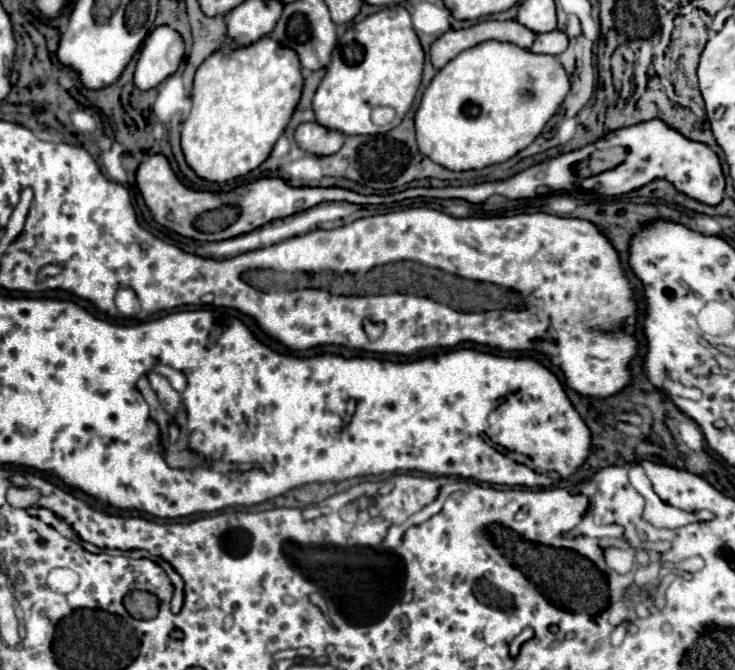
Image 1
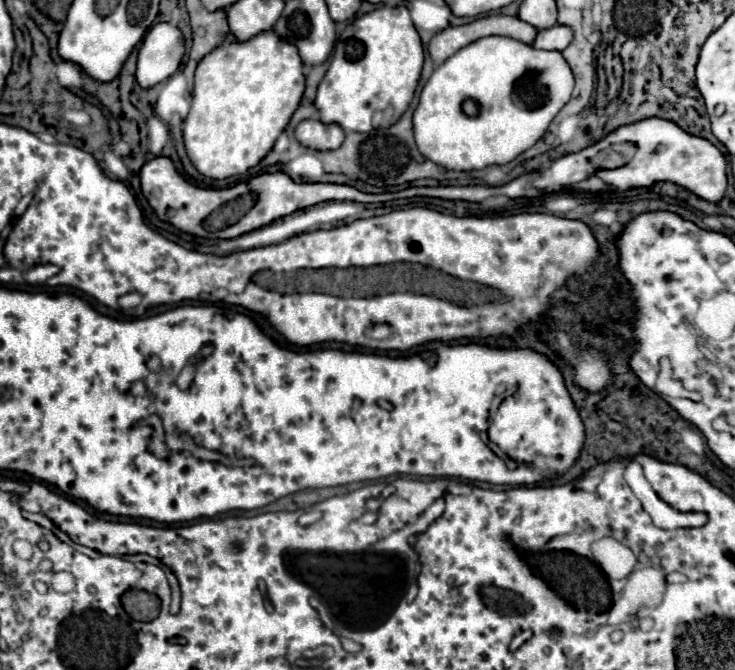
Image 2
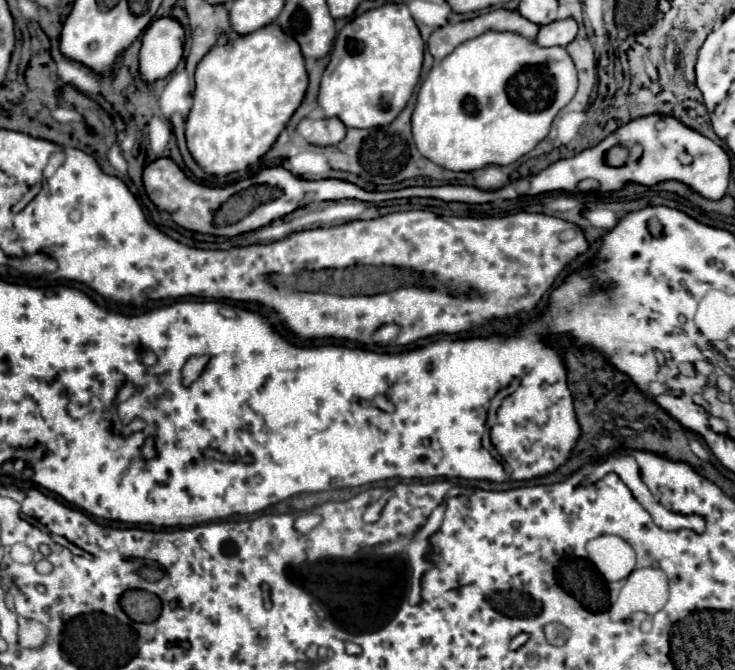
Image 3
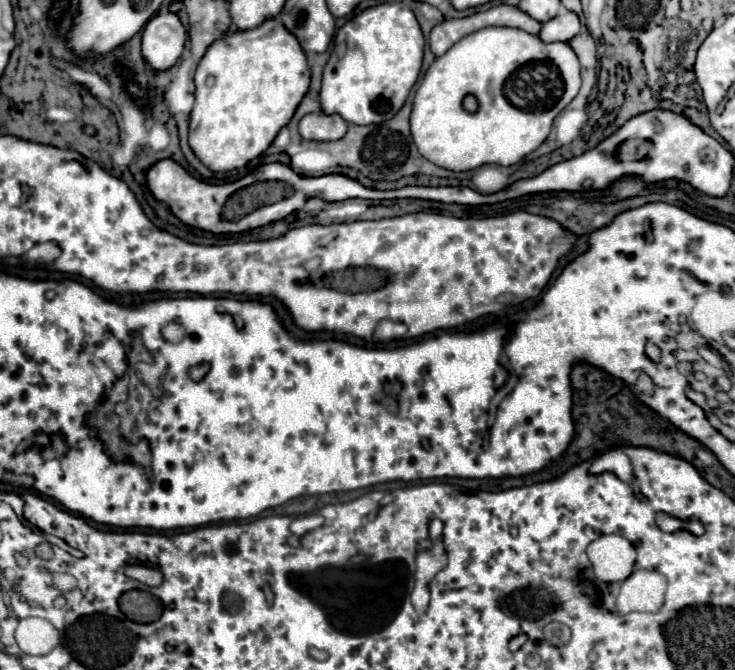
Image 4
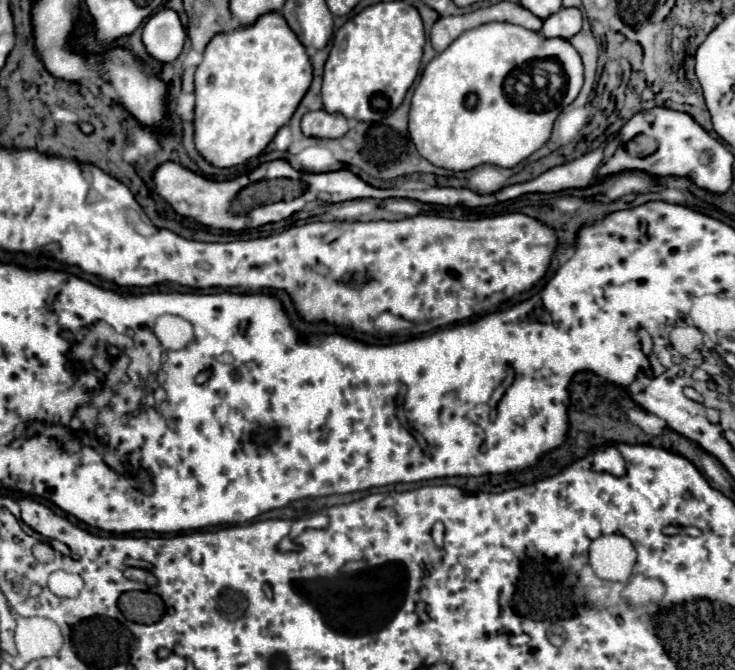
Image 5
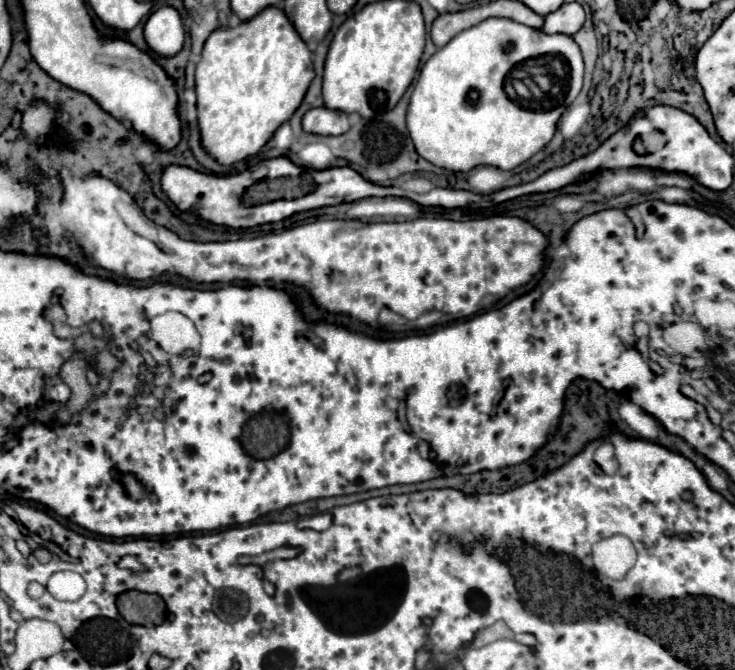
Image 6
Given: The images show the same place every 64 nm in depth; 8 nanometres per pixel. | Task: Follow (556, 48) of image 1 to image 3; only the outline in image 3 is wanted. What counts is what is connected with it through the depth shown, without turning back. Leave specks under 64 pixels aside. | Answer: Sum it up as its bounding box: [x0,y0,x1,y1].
[536,18,578,46]

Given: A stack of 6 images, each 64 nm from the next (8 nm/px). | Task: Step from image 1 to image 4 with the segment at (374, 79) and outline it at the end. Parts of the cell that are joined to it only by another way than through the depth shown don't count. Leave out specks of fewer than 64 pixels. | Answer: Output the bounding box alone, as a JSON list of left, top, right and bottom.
[320,2,424,124]

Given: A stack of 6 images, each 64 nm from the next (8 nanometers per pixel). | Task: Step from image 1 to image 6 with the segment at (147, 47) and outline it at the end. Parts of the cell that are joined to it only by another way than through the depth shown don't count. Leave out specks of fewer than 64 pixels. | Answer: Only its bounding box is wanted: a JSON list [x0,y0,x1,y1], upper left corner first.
[144,6,184,56]

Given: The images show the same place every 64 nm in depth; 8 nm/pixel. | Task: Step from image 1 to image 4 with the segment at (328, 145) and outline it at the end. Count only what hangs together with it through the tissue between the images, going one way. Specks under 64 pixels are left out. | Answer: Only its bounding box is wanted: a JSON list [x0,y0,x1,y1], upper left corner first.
[300,114,348,140]

